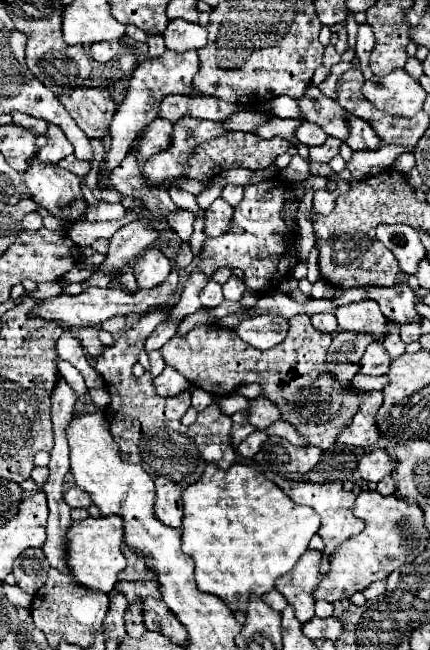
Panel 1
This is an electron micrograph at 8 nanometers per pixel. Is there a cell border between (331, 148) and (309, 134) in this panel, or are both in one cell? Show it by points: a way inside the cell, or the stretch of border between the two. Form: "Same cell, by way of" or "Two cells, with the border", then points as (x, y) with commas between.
Two cells, with the border (310, 148), (323, 145), (323, 143), (326, 143), (326, 140), (329, 137)

